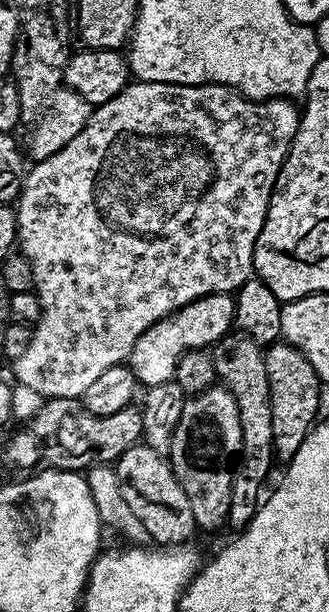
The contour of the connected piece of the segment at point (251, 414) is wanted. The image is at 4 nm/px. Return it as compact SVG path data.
M242 332L225 334L223 338L220 338L212 345L210 353L214 360L219 385L225 386L230 392L230 396L234 396L234 404L238 404L238 424L242 424L242 444L240 445L238 461L232 470L230 508L228 509L227 521L229 527L233 526L233 531L239 532L256 515L258 503L265 493L264 481L267 480L272 466L274 467L274 423L270 420L270 376L266 372L264 350L257 342L250 340Z

